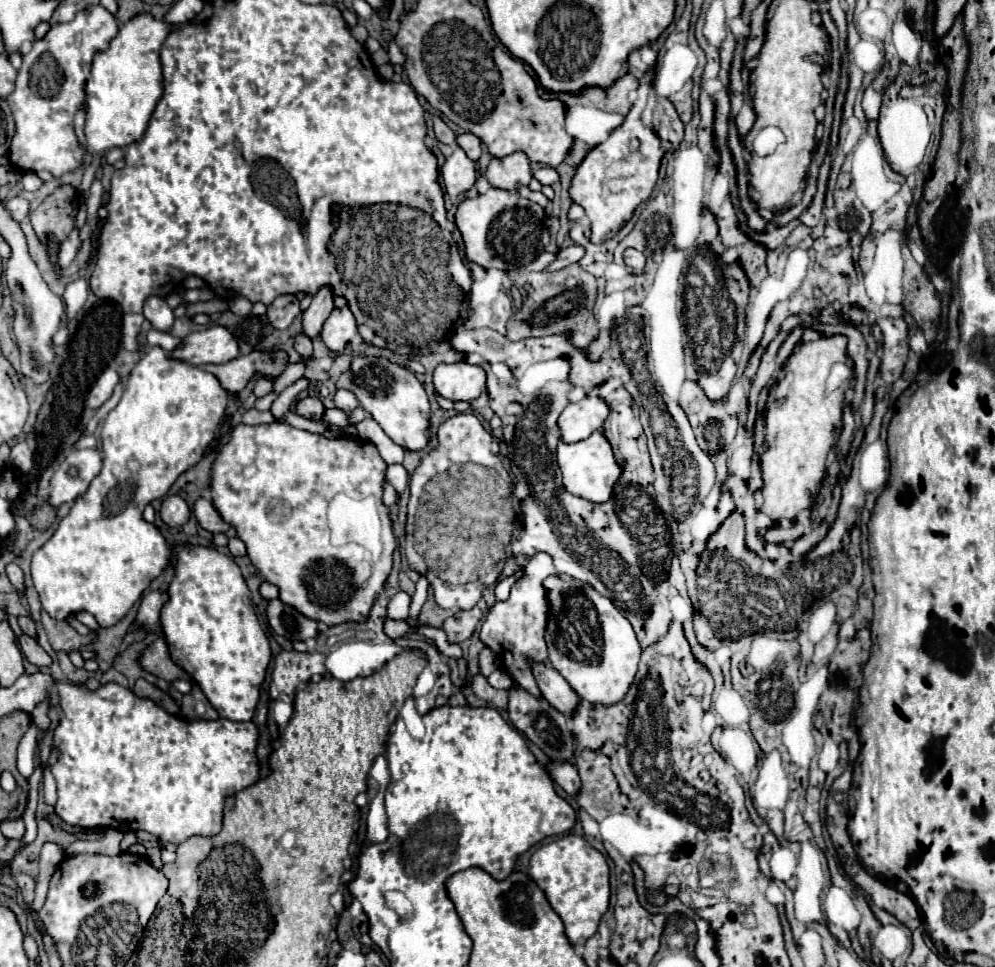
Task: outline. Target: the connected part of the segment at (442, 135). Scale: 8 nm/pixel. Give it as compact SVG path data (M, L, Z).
M433 116L433 130L435 130L435 138L439 142L443 142L443 144L455 144L453 130L439 116Z

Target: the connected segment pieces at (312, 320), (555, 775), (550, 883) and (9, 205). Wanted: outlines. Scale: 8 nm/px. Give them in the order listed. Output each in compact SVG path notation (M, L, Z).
M323 286L323 288L319 288L319 292L313 294L311 306L303 312L303 332L309 338L315 338L321 332L321 324L329 318L331 310L335 308L333 298L335 298L335 294L329 286Z
M549 760L547 772L551 774L551 778L553 778L567 794L571 794L571 796L577 794L577 788L579 788L581 784L579 784L579 776L577 776L577 770L573 768L573 764Z
M563 834L549 844L543 844L531 856L529 876L541 886L551 908L561 916L571 944L583 944L599 926L601 916L609 906L609 866L583 836Z
M15 196L15 198L9 198L5 202L5 208L11 212L11 216L17 222L21 222L27 216L27 212L29 212L29 202L25 198L21 198L21 196Z

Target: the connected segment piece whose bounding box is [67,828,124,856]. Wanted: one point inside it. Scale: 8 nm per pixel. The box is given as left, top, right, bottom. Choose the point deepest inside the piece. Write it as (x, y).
(108, 845)

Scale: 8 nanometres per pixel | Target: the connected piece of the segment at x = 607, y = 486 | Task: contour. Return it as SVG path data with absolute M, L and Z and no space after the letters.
M597 430L589 438L557 446L557 464L563 474L563 488L575 496L587 498L589 502L607 502L613 496L613 486L621 474L621 466L613 458L613 450L609 442L603 438L603 432Z

